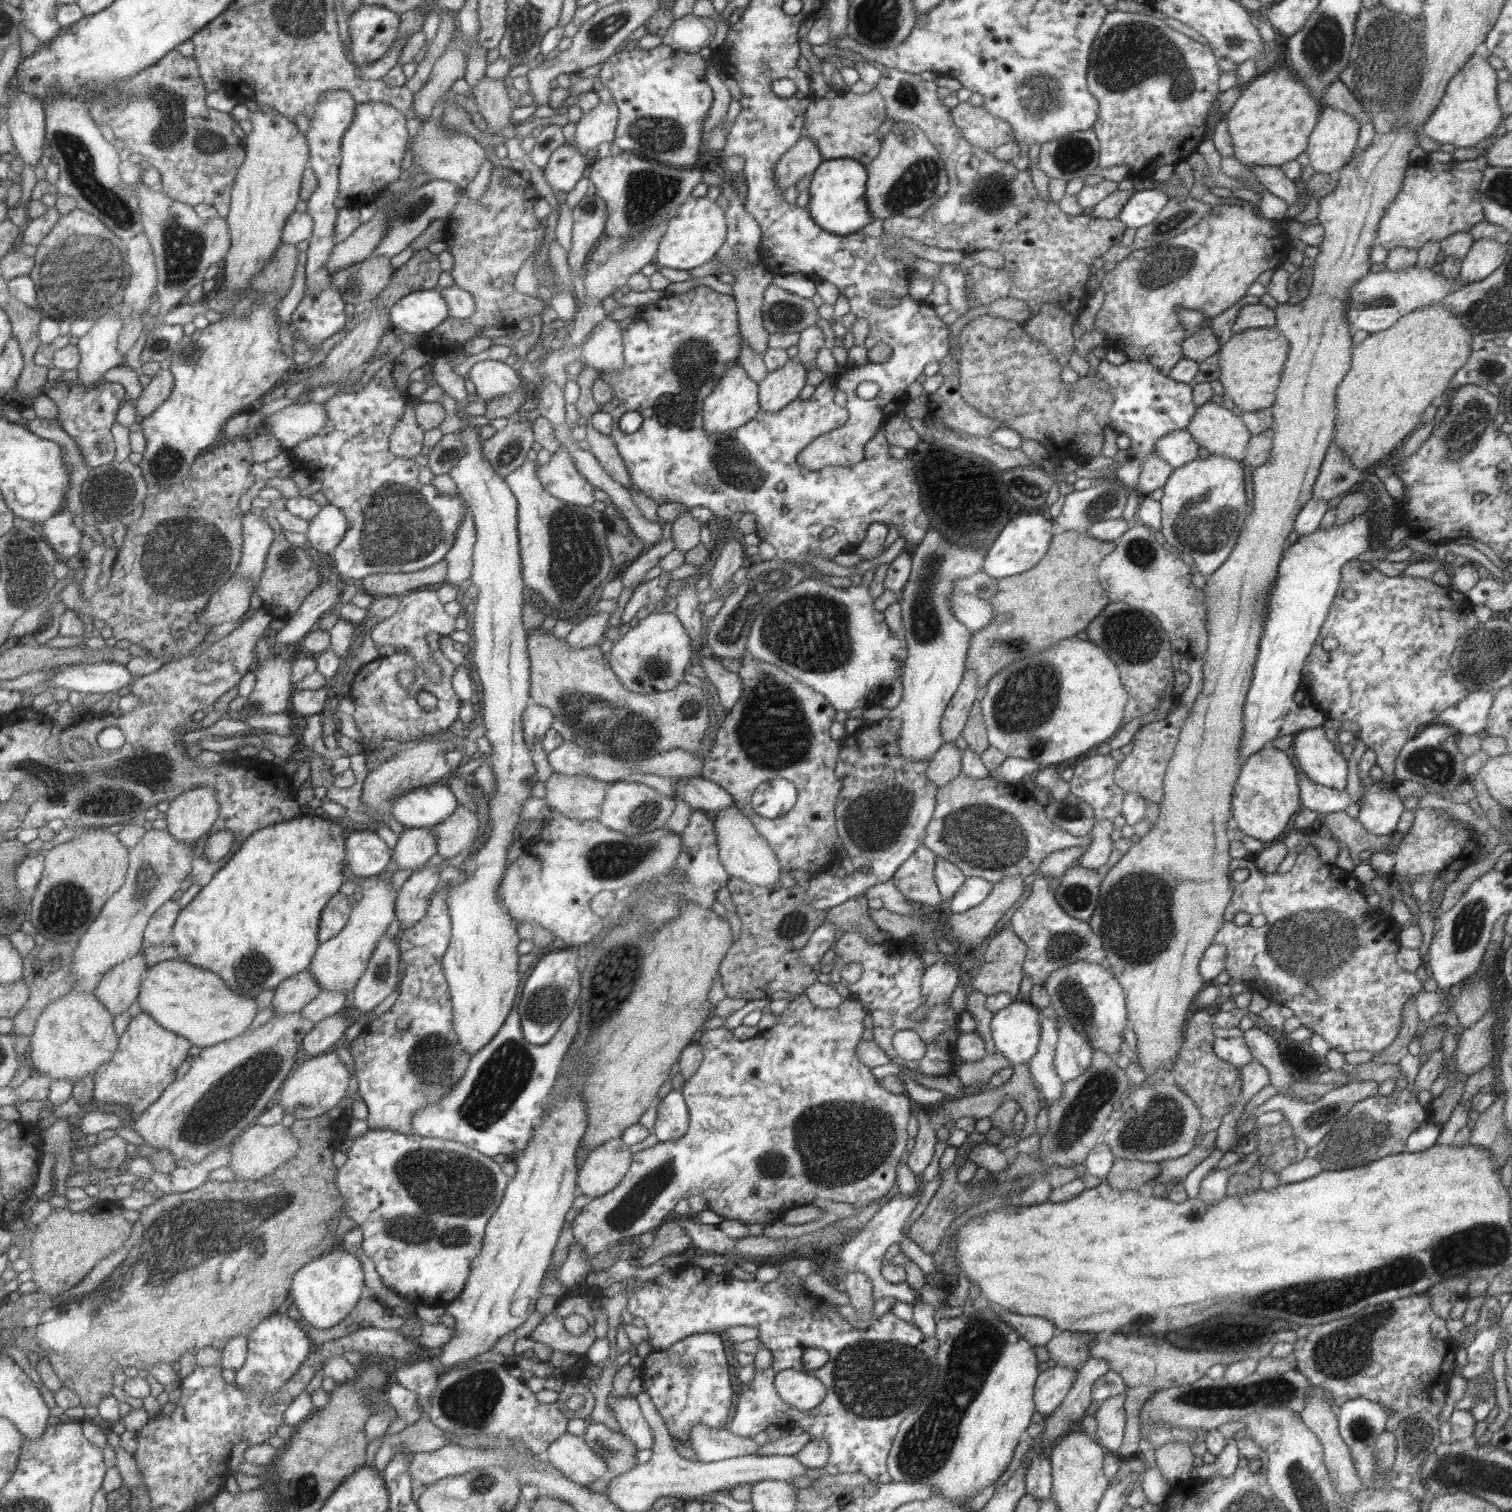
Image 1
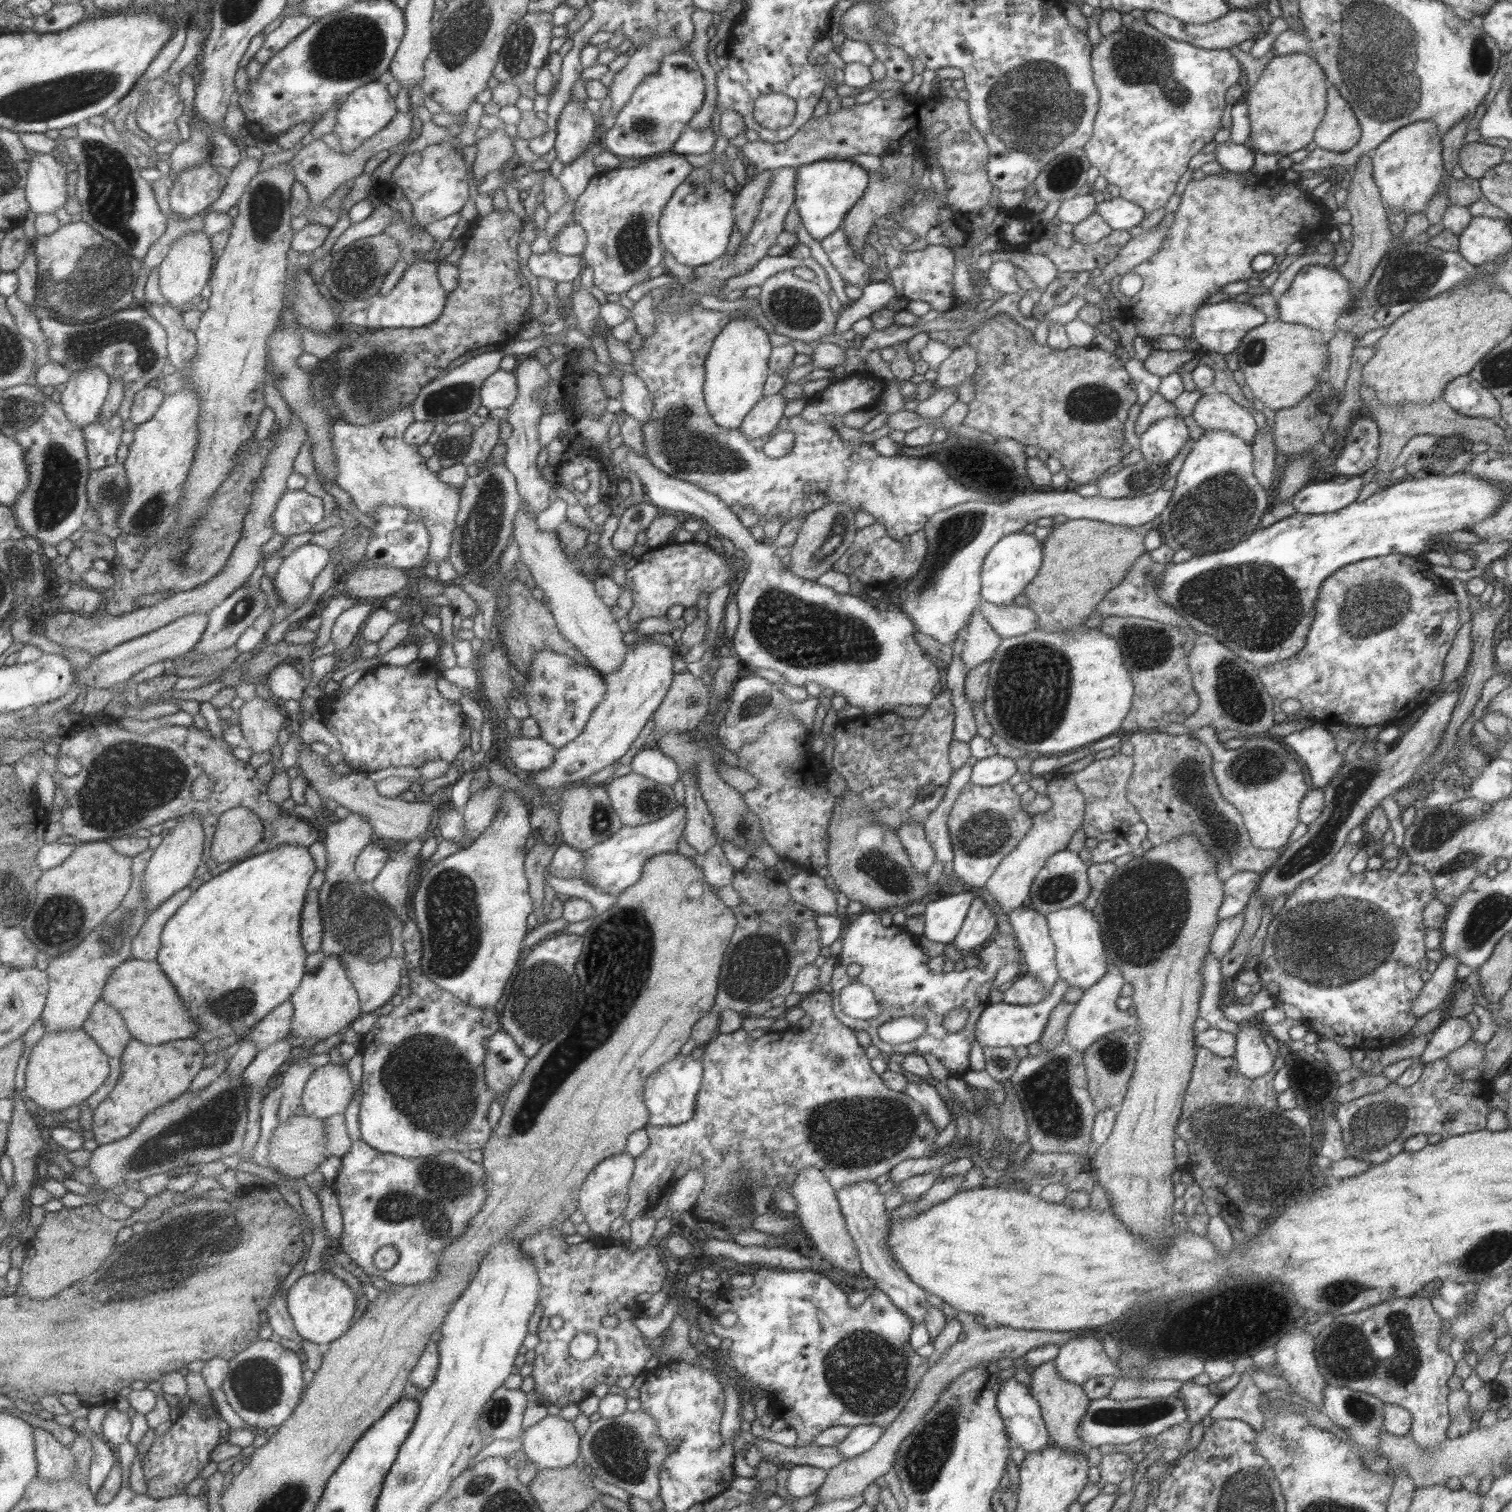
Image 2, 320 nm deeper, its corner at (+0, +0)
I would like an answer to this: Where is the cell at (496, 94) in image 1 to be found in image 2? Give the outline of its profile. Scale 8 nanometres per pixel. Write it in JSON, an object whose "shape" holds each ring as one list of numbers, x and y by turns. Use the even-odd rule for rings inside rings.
{"shape":[[502,129,492,130,490,136,479,140,477,149,472,174,479,183,493,170,499,170,503,162,515,156,513,139,509,139]]}

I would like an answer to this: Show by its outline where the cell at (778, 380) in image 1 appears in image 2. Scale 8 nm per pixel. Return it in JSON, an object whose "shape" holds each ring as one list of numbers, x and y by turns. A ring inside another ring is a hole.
{"shape":[[780,392,763,397,743,418,739,432,749,440,771,435,783,417,786,404,787,400,781,397]]}

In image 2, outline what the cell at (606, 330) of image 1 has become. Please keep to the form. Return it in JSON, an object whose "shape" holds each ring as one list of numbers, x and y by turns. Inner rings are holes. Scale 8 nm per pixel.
{"shape":[[624,373,621,380,619,400,622,403,621,413,628,415,645,425,651,419,653,400,643,381,631,373]]}

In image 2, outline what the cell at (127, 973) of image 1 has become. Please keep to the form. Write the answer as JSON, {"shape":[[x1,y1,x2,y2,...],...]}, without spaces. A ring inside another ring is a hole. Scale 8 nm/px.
{"shape":[[99,1000,82,1026,111,1058,122,1057,134,1038,126,1020,109,1003]]}

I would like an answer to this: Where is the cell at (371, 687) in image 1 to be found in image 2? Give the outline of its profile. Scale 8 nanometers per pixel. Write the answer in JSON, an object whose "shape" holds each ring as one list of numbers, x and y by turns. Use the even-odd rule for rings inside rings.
{"shape":[[419,658,409,666,390,666,389,664,381,664,373,670,367,671,367,673,350,689,346,691,338,690,335,695,329,696,327,700,325,700,326,696,323,696,323,704,318,707,321,712,321,720,335,736,338,736,342,744,344,758,351,766,353,772,368,773,376,777,387,774,392,768,403,768,403,766,419,768,419,766,425,766,427,762,431,763,432,760,445,760,449,763,455,763,458,760,459,753,468,745,465,723,466,715,459,703,447,700,441,696,441,692,437,690,437,680,439,680,439,678,443,678,443,673,441,673,441,669,439,669,439,665,436,661,434,659]]}

